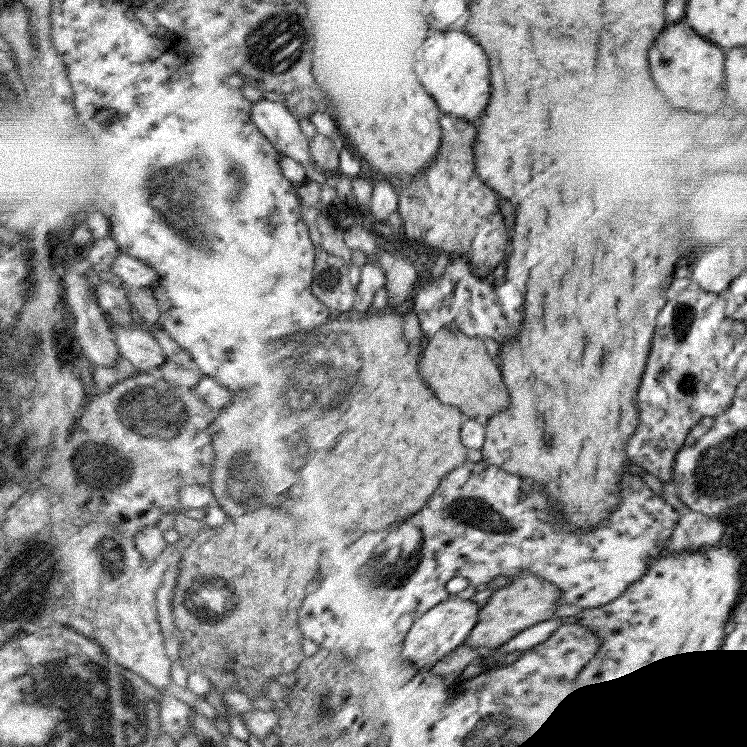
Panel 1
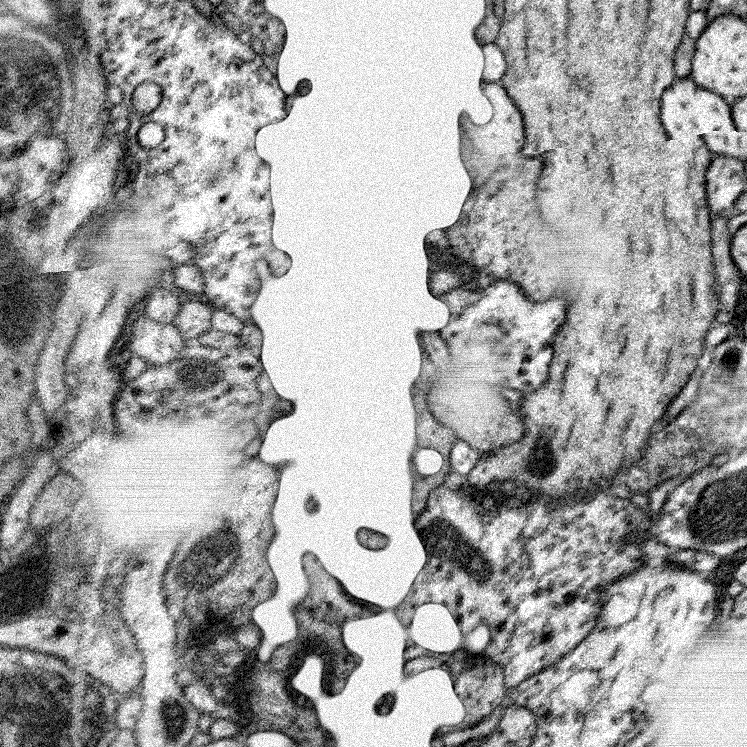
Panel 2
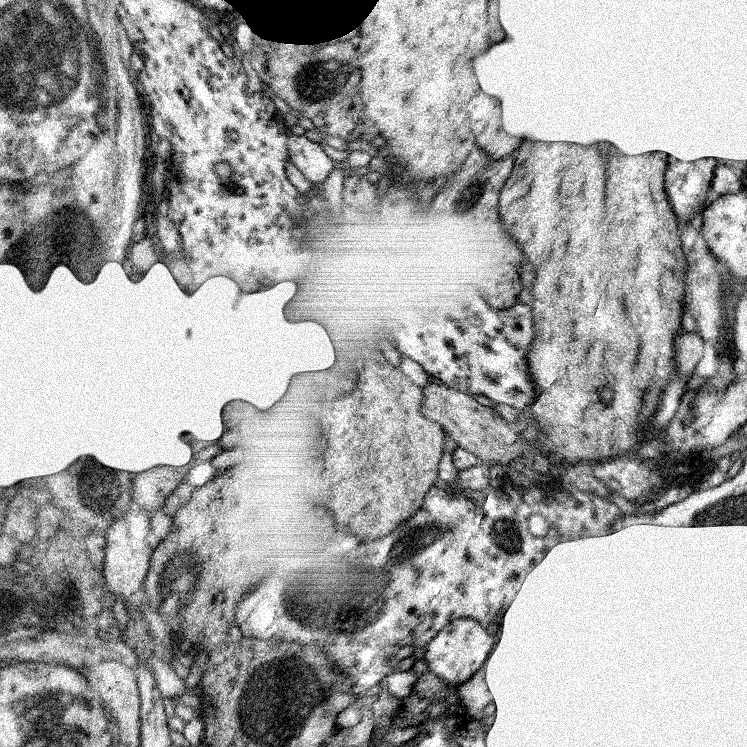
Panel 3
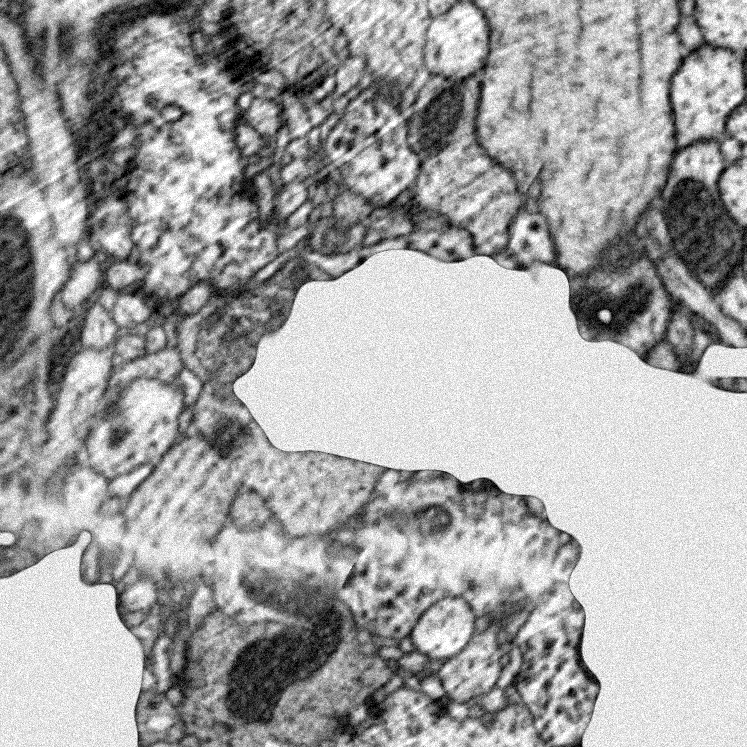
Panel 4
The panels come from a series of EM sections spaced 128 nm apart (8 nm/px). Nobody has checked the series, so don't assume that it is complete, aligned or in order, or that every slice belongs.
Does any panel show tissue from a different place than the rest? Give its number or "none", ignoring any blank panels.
none

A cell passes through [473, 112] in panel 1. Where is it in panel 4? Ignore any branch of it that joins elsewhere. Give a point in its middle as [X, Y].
[456, 42]

